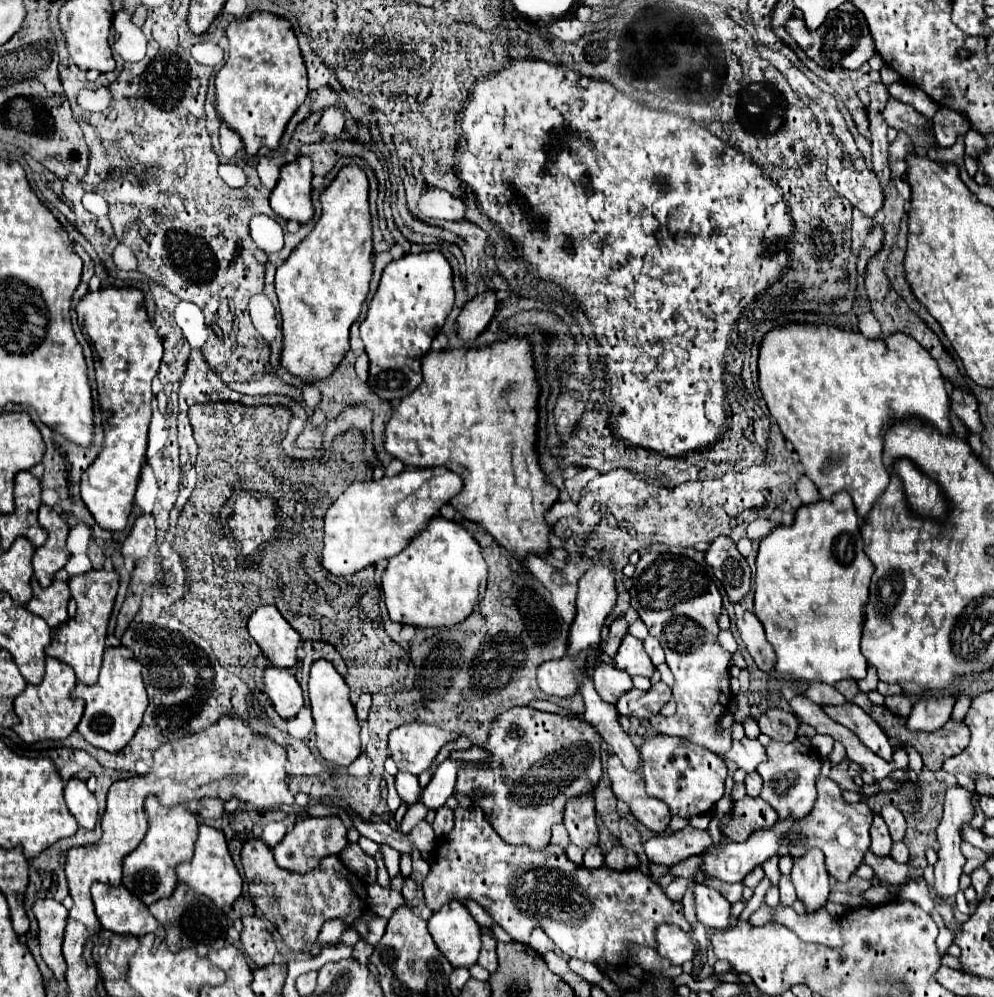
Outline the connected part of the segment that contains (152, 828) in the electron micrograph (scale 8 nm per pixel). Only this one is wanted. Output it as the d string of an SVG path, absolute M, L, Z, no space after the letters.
M147 798L145 800L145 814L147 814L147 820L149 820L149 830L145 834L145 838L141 840L141 844L129 854L125 856L123 860L123 886L135 894L143 904L151 906L153 902L157 900L163 900L163 898L169 898L171 892L175 890L177 886L177 878L175 878L175 868L181 864L181 862L189 862L191 854L193 854L193 844L195 844L195 838L197 838L197 818L195 814L191 814L183 804L179 806L161 806L155 798Z

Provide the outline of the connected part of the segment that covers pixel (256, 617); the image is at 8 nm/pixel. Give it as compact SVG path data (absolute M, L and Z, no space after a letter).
M273 604L259 606L251 614L247 628L249 628L251 638L259 644L263 654L277 668L291 668L297 662L295 650L301 642L301 636L281 616L277 606L273 606Z

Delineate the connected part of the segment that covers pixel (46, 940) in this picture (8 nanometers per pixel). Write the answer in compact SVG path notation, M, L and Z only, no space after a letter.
M37 900L33 904L35 918L39 922L39 942L41 942L41 956L47 966L53 970L57 980L65 976L65 960L61 954L61 940L65 932L67 910L63 904L55 900Z

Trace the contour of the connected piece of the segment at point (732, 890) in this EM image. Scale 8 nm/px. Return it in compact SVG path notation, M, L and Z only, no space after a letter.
M705 878L703 882L705 882L705 886L721 892L731 904L735 904L735 902L741 900L743 884L729 884L729 882L723 882L723 880L719 880L719 878Z

